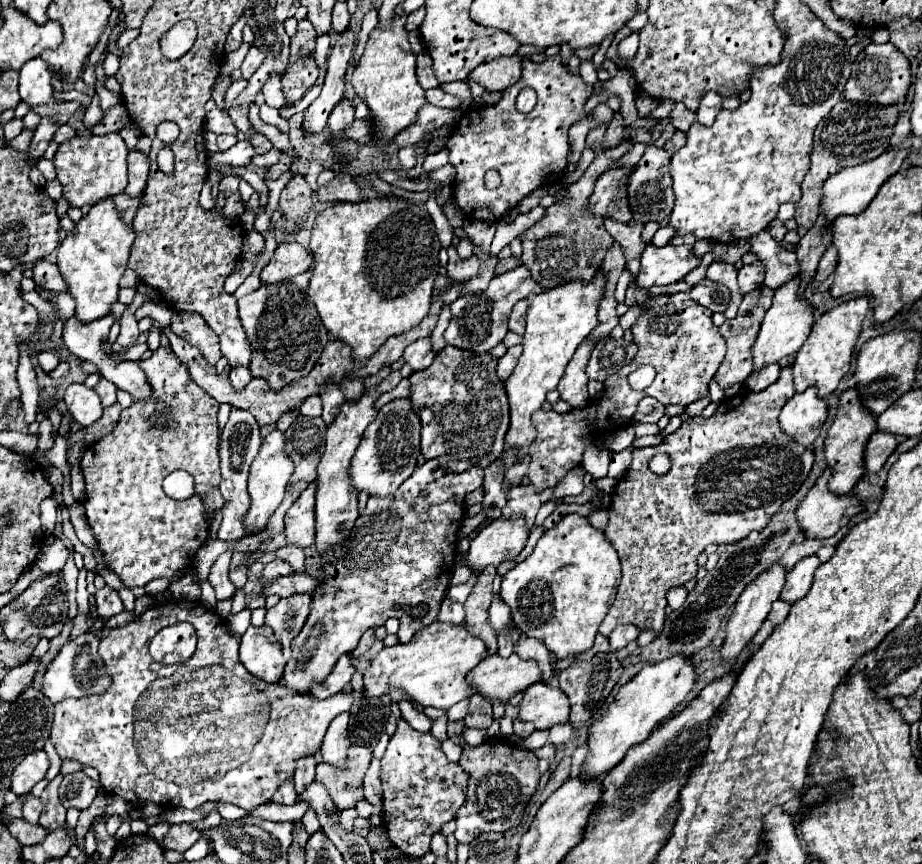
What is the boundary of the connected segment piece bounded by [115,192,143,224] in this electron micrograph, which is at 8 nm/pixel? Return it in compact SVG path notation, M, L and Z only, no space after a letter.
M121 192L121 194L117 194L115 196L115 204L117 204L117 208L121 210L121 214L123 214L123 218L131 224L131 220L135 218L135 212L137 212L137 208L139 208L139 204L141 204L141 196L143 194L139 194L139 196L129 196L127 192Z

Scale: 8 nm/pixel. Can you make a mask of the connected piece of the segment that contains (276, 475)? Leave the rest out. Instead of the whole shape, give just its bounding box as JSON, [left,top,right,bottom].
[245,430,293,534]

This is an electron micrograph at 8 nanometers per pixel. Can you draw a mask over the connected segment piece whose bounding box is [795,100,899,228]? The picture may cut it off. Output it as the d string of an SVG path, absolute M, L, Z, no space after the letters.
M841 100L835 104L831 114L825 116L815 130L811 170L801 184L803 196L797 202L795 220L799 226L811 228L815 224L819 216L819 204L821 204L821 186L829 176L837 174L845 166L857 166L861 162L873 160L889 148L889 140L893 136L893 126L897 124L897 120L899 120L897 104L881 106L881 104L863 104L863 102L851 102L851 100Z

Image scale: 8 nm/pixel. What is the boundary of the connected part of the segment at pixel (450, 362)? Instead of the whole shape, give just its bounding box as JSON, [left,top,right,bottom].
[411,348,509,472]

